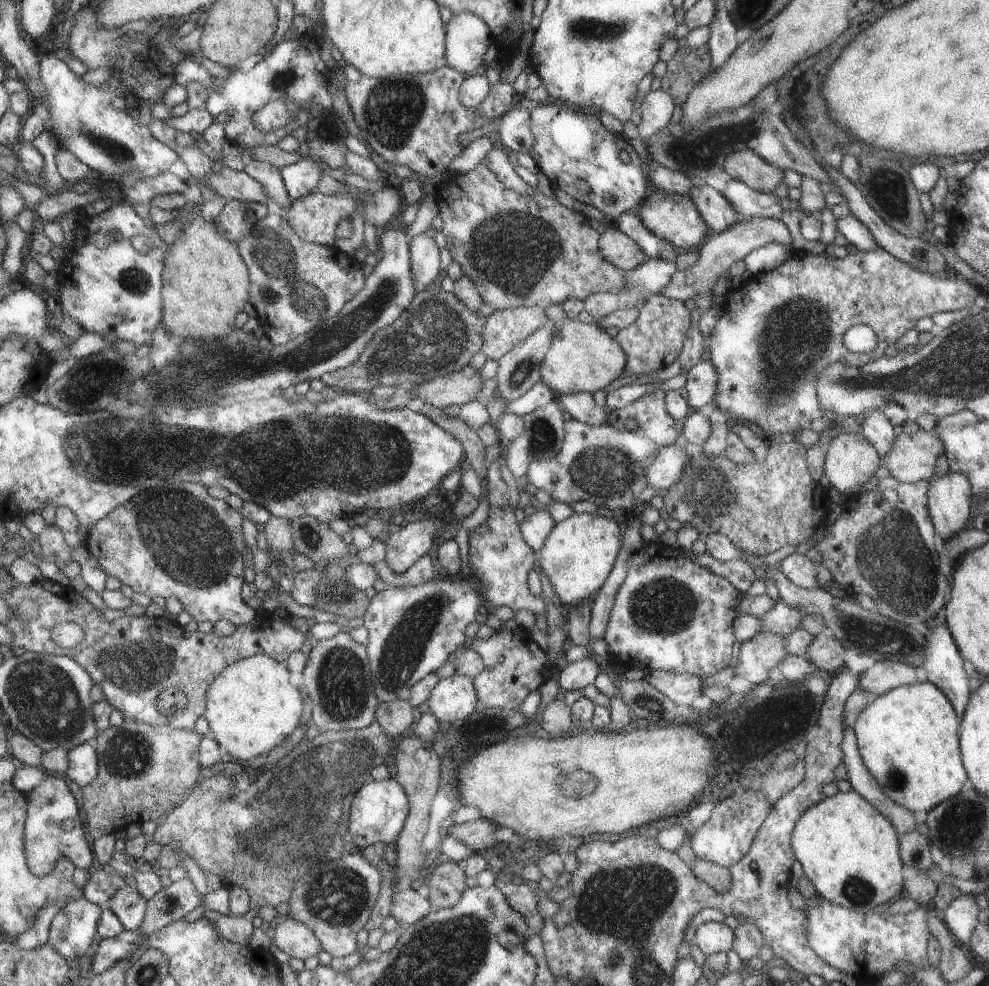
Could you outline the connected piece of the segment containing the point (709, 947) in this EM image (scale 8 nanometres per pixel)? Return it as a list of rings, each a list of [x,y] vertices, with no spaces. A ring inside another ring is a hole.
[[[703,921],[695,929],[691,942],[706,957],[714,952],[727,952],[731,949],[733,937],[732,929],[725,923]]]

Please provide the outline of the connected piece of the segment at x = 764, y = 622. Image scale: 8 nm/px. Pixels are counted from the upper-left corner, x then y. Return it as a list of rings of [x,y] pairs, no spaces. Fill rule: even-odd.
[[[777,601],[760,616],[760,630],[780,637],[788,635],[799,627],[803,614],[789,608],[783,601]]]

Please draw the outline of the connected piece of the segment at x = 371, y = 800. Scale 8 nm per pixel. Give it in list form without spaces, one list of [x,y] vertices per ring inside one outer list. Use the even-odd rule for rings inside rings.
[[[390,776],[388,779],[382,780],[369,779],[353,799],[349,832],[360,849],[375,843],[395,843],[405,826],[409,813],[409,797],[396,778],[393,779]]]

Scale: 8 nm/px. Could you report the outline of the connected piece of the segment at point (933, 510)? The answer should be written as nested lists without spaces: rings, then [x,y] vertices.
[[[947,471],[939,477],[931,476],[926,492],[926,505],[932,527],[936,532],[938,543],[955,537],[961,530],[970,524],[969,510],[971,510],[970,484],[965,475]]]

